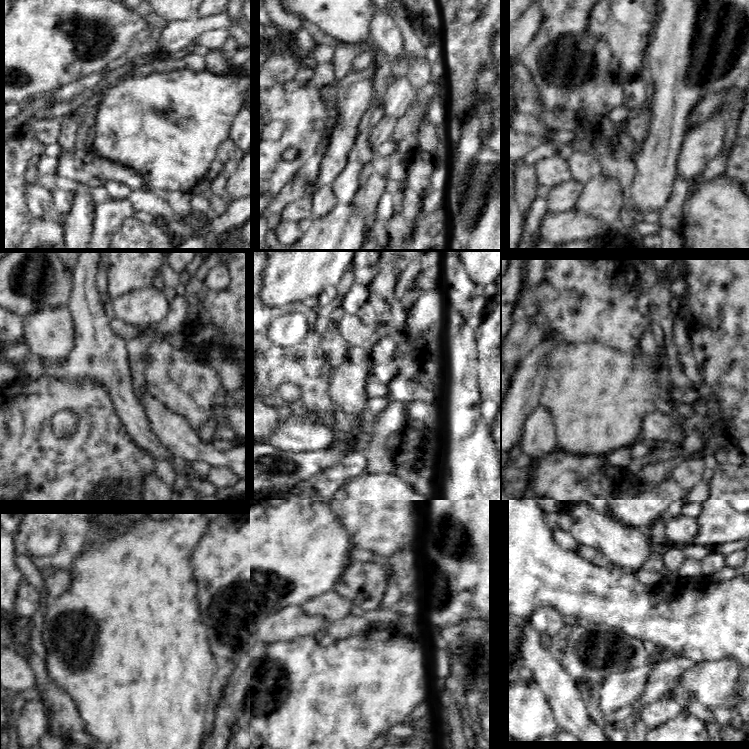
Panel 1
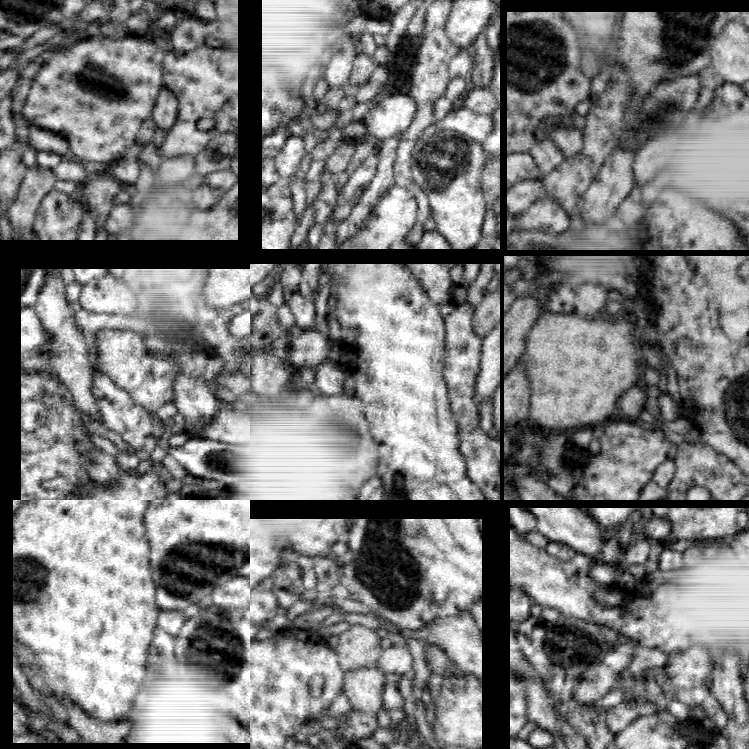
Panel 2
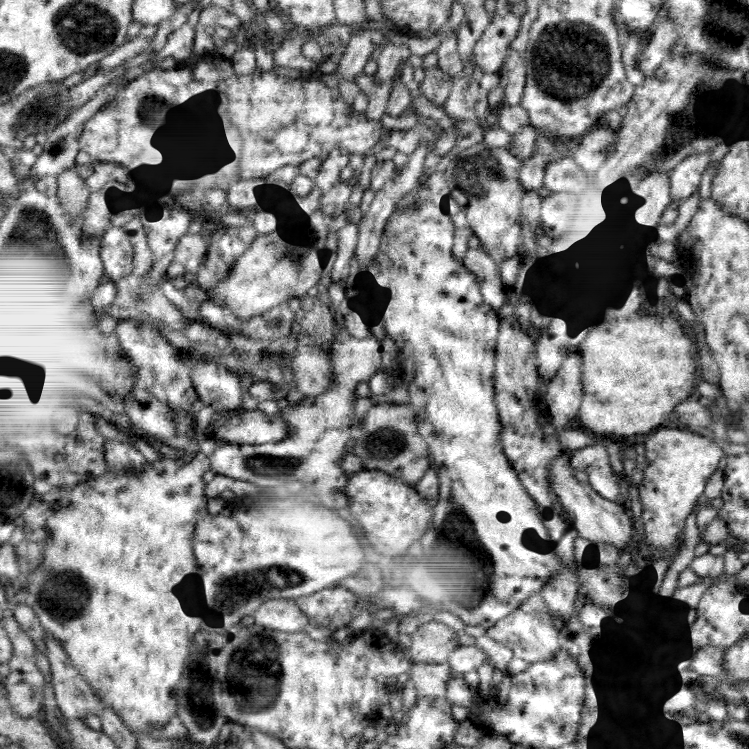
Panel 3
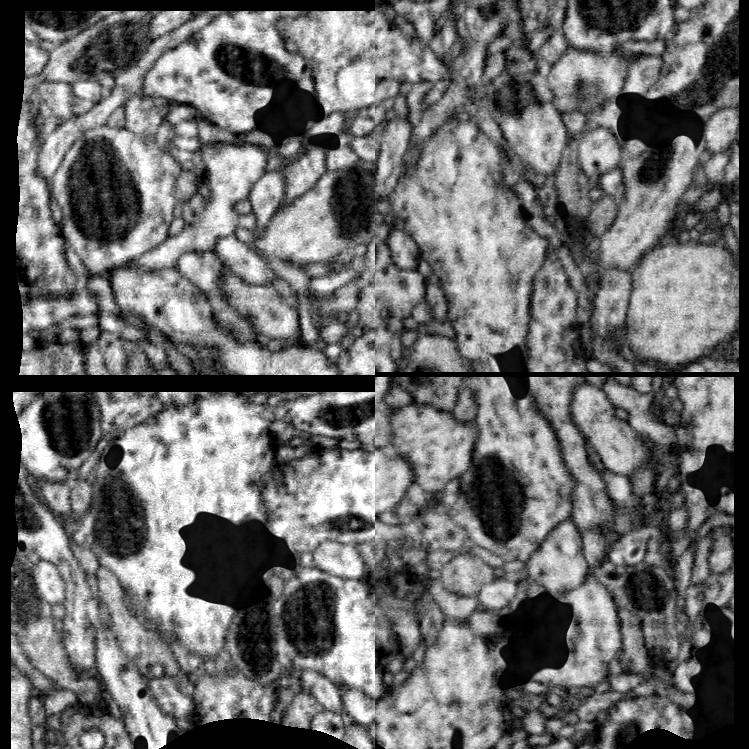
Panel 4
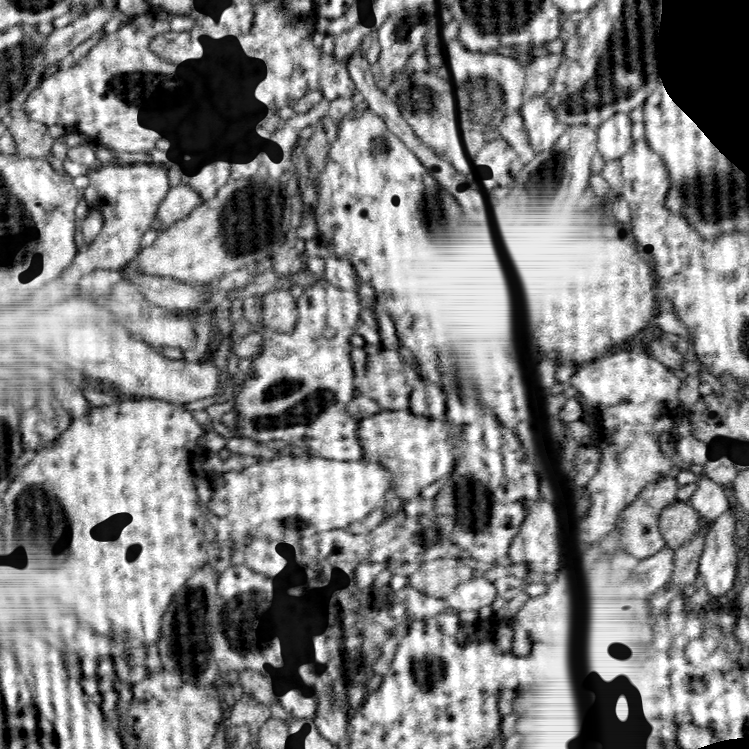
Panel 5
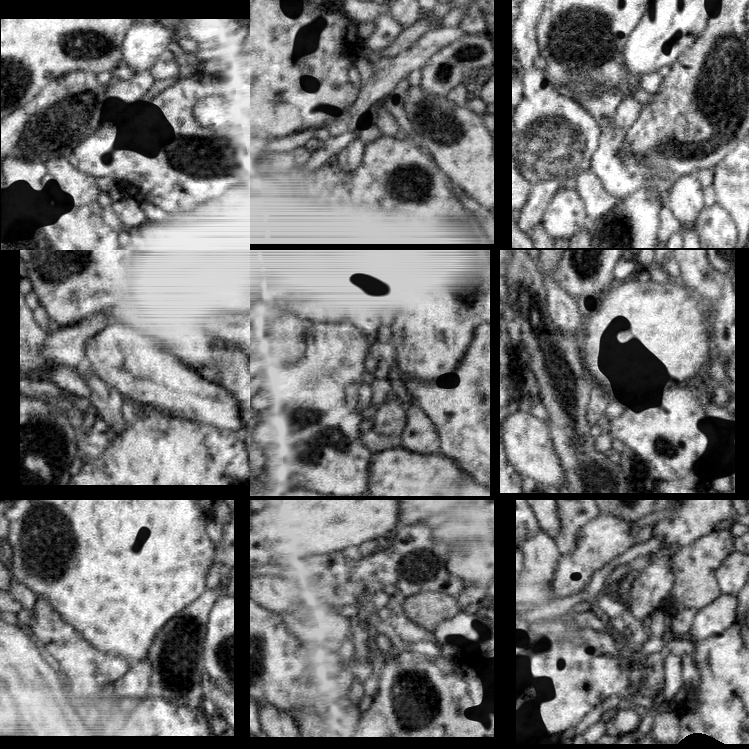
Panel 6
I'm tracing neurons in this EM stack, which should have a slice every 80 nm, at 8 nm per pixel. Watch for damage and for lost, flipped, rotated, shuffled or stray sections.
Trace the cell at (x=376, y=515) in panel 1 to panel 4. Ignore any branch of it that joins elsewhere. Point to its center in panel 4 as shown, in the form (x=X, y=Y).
(x=439, y=449)

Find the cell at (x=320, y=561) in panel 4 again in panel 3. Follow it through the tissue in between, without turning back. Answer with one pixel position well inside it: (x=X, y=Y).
(x=282, y=615)

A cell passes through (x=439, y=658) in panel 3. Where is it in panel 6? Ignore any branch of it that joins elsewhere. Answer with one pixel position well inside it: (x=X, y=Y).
(x=427, y=610)

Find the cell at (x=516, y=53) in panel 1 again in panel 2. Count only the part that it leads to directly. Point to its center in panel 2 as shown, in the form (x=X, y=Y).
(x=469, y=16)

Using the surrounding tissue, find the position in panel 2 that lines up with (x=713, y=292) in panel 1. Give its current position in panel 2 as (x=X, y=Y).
(x=677, y=271)

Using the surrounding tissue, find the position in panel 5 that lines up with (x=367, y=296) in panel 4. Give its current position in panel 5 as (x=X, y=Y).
(x=276, y=307)

